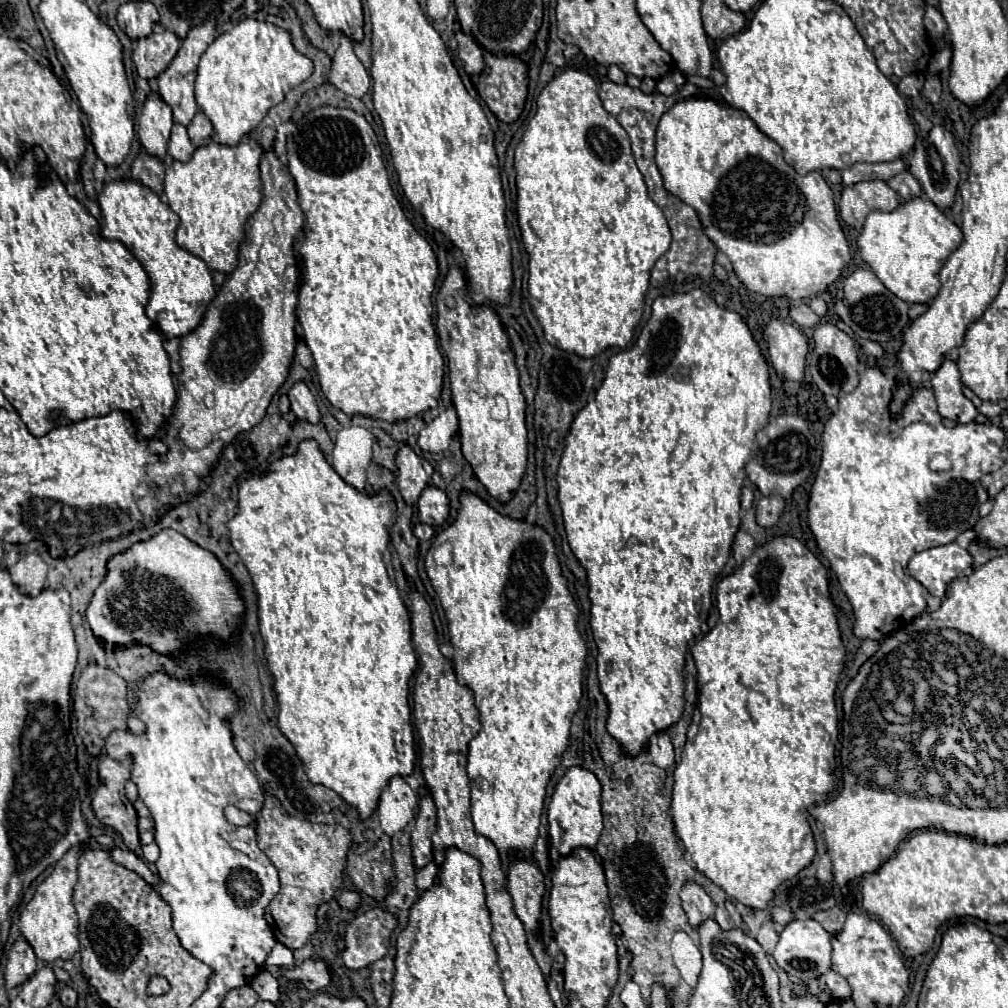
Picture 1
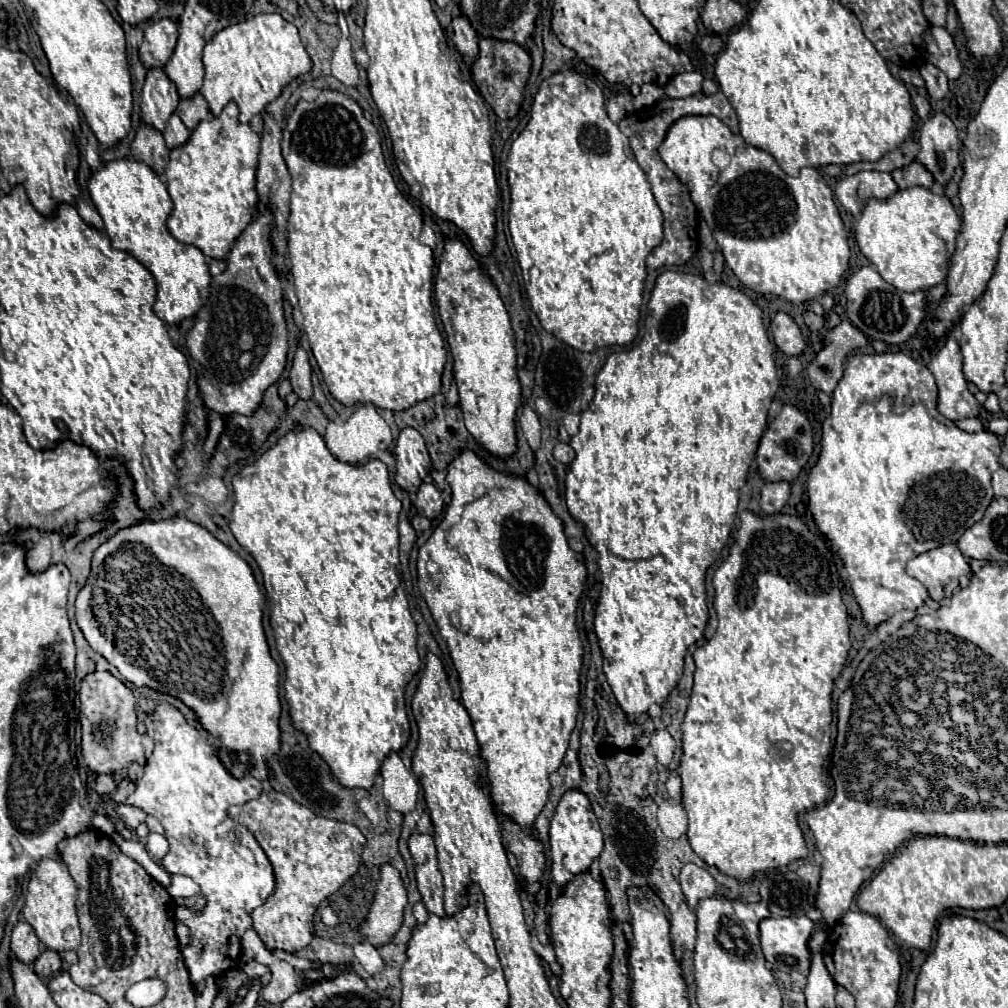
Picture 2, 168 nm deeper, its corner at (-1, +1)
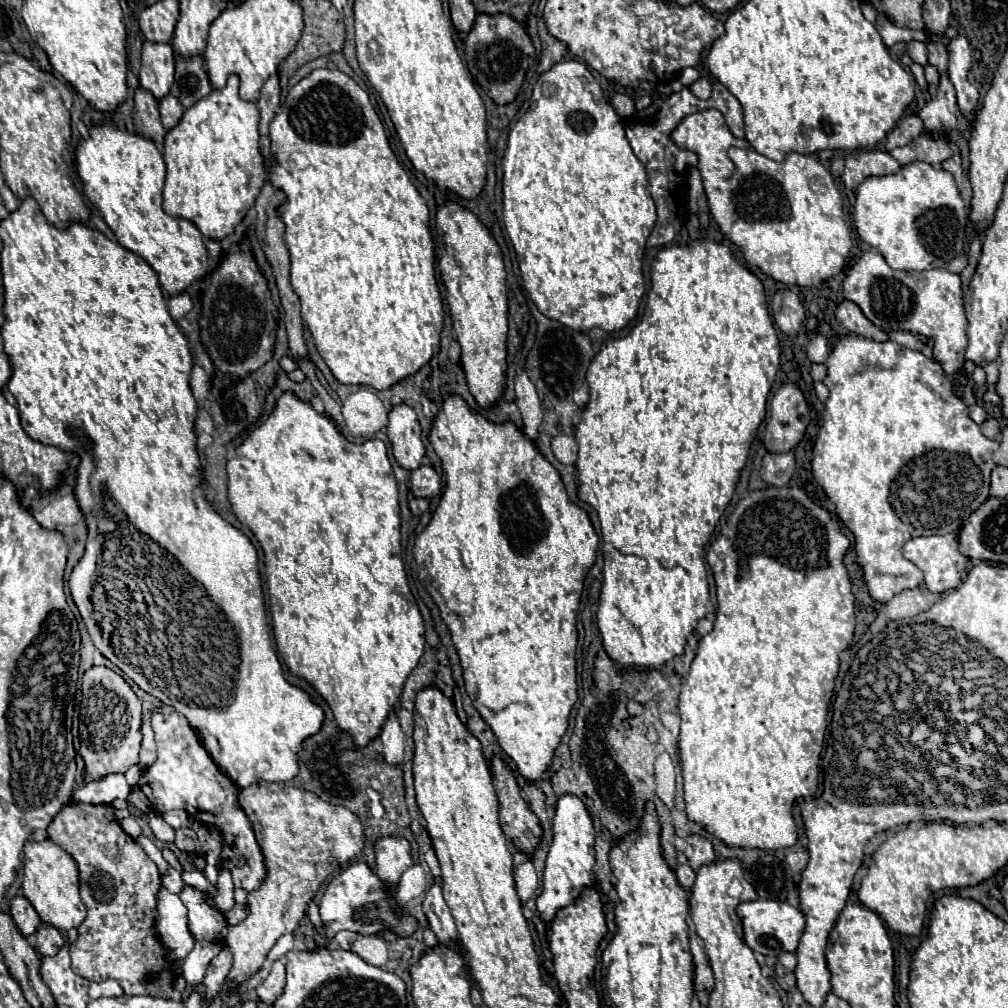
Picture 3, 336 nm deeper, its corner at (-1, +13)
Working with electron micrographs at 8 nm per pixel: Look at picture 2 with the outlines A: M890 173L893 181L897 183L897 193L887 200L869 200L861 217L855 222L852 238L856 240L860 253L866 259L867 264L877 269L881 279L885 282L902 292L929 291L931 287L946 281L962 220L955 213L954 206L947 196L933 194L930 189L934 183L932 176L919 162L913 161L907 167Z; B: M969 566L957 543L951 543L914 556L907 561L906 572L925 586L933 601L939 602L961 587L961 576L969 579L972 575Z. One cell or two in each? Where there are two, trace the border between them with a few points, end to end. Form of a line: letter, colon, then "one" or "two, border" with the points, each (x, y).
A: two, border (898, 189), (915, 186), (929, 189)
B: one

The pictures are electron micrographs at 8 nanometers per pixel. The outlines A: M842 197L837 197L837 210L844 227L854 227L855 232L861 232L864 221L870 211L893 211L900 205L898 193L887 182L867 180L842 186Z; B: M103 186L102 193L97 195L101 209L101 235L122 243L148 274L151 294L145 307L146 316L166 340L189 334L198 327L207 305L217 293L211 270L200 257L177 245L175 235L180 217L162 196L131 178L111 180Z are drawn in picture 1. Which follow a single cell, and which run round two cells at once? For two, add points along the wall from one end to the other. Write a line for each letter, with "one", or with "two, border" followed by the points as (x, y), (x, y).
A: one
B: one

